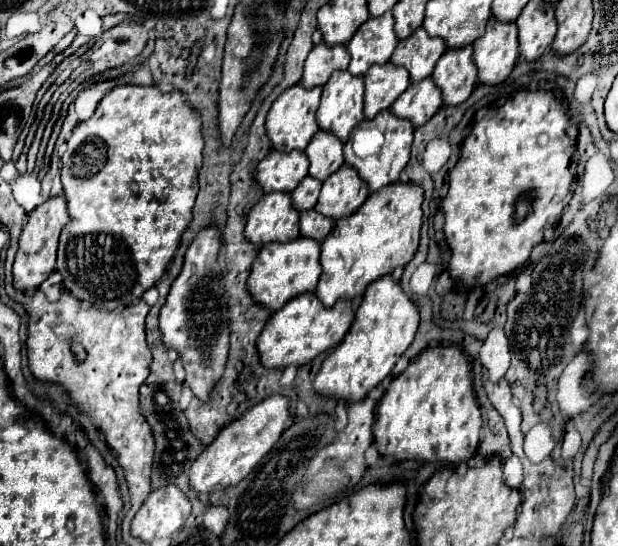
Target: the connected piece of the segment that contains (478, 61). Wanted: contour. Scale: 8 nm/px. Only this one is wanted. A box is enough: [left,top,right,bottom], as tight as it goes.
[473,19,519,85]

